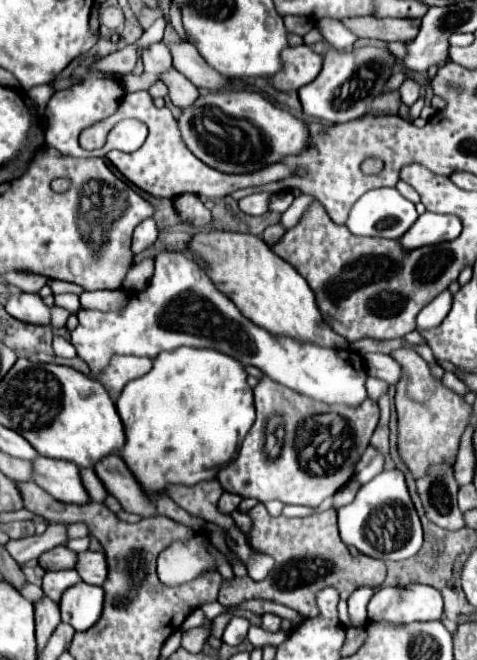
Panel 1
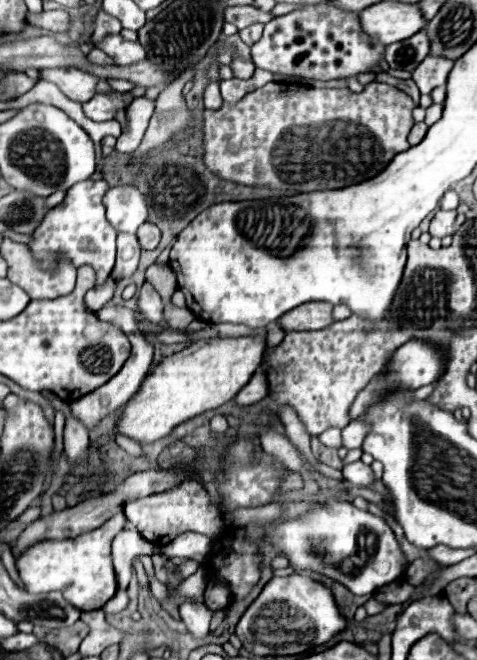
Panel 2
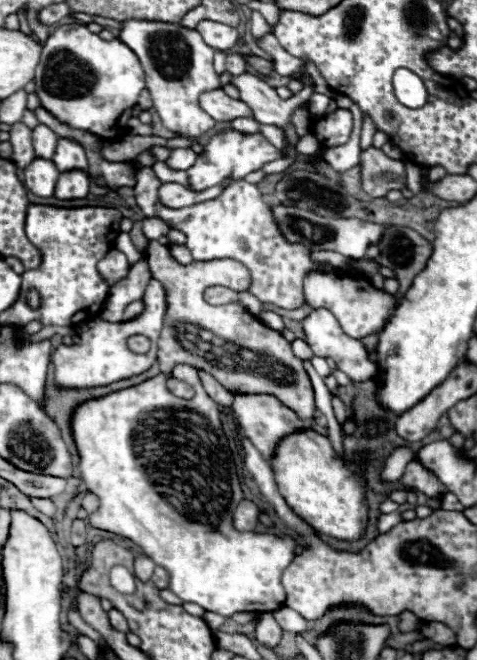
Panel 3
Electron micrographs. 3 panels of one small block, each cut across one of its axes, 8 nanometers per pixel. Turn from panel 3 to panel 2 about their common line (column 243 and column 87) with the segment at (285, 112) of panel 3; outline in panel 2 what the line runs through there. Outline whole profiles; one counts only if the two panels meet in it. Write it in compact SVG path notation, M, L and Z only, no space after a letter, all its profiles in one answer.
M44 68L40 72L40 78L44 82L52 82L60 88L62 94L66 94L70 100L76 100L80 104L88 102L94 96L94 86L98 78L76 70L76 68Z

